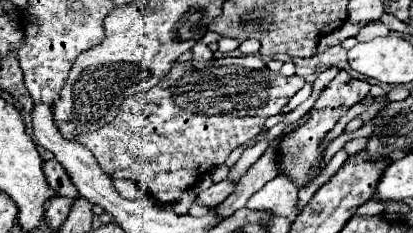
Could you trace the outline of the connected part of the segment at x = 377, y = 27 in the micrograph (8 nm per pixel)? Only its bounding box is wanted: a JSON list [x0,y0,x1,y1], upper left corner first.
[356,22,389,42]

